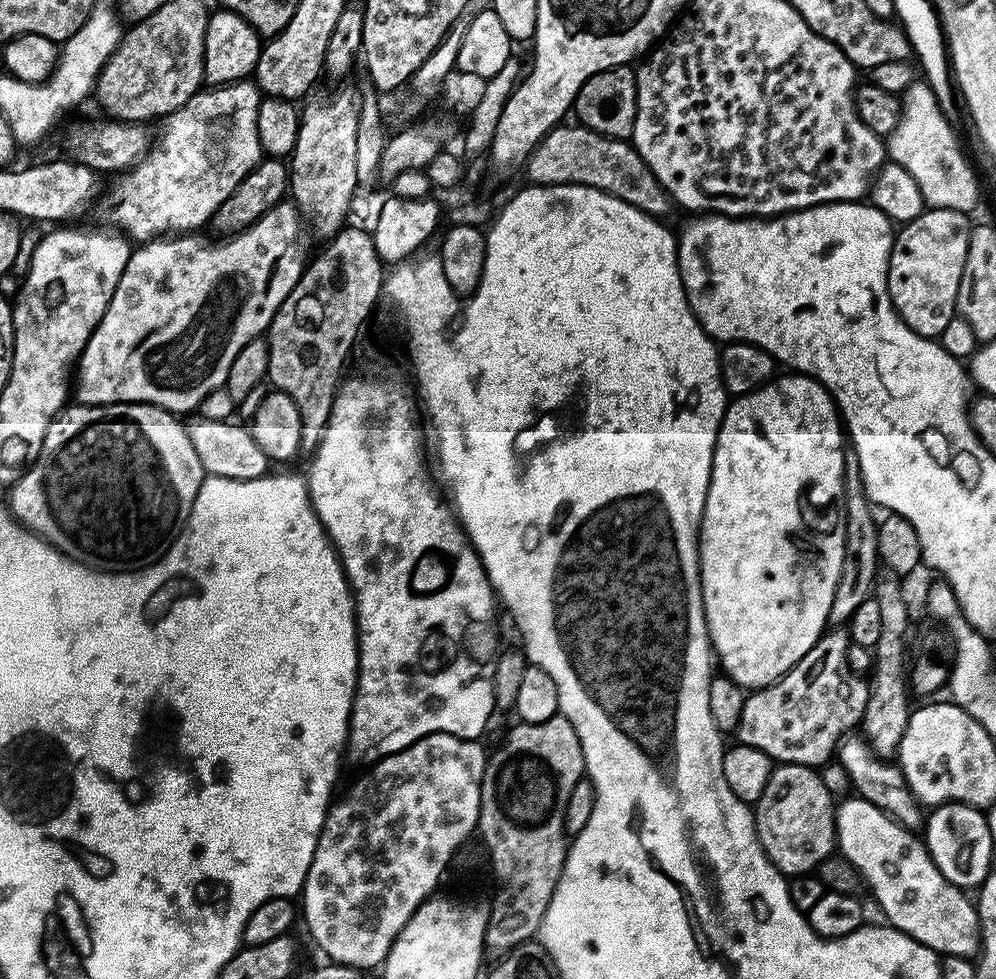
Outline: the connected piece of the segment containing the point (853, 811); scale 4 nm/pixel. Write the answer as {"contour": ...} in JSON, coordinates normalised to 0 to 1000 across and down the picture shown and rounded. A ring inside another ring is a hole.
{"contour":[[[858,811],[844,816],[839,826],[839,861],[842,873],[851,877],[863,892],[863,897],[870,910],[876,910],[882,926],[888,931],[893,945],[909,952],[923,964],[937,968],[941,974],[948,977],[979,978],[984,971],[983,940],[980,924],[973,912],[967,907],[959,907],[942,889],[936,874],[923,853],[919,849],[908,846],[901,838],[896,838],[882,823],[866,817]]]}

